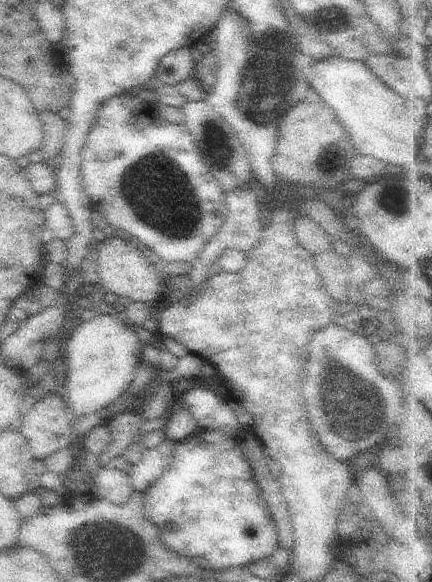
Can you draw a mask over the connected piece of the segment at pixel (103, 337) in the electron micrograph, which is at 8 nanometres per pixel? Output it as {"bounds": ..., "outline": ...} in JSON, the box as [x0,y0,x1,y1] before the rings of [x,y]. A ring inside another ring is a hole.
{"bounds":[65,314,144,414],"outline":[[[98,314],[98,317],[78,324],[65,346],[65,354],[68,354],[66,390],[74,414],[96,414],[126,396],[126,388],[132,384],[136,368],[143,360],[144,345],[123,316]]]}

